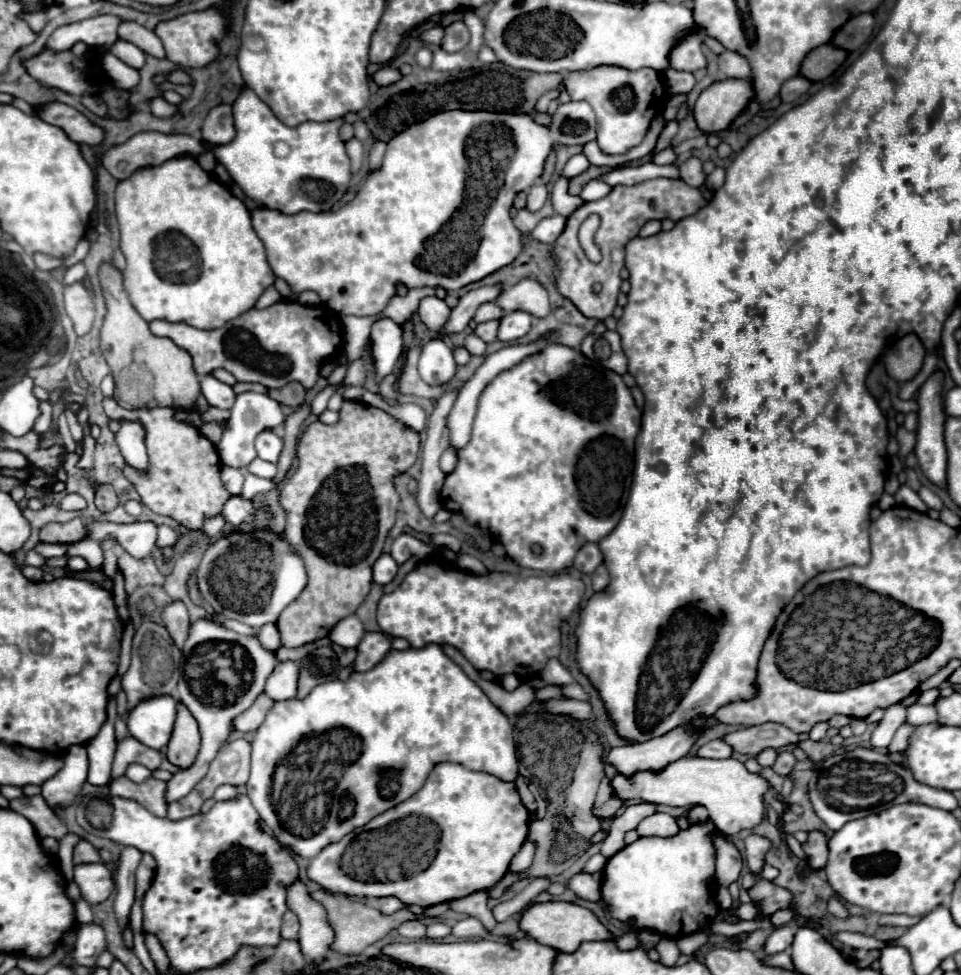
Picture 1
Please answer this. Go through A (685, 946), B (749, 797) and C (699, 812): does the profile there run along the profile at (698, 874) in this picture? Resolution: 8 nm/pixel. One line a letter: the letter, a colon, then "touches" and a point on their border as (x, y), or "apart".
A: touches (688, 934)
B: touches (713, 824)
C: touches (697, 823)

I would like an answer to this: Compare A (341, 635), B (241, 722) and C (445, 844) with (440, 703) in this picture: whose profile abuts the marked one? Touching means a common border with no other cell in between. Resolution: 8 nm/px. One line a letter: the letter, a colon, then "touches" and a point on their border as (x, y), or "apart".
A: apart
B: touches (264, 718)
C: touches (412, 795)

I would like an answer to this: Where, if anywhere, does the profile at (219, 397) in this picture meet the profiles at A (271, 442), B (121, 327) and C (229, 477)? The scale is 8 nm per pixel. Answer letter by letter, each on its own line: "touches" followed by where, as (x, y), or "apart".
A: apart
B: touches (199, 383)
C: apart

